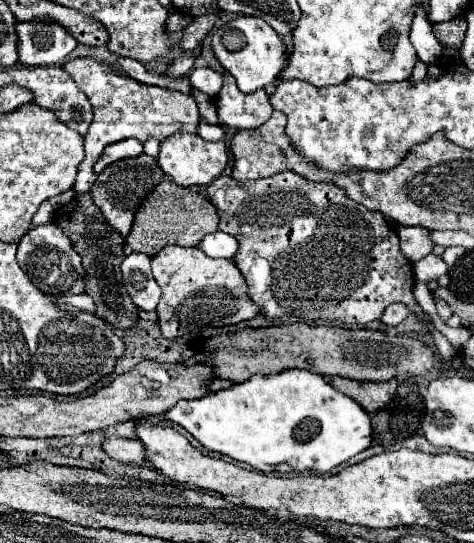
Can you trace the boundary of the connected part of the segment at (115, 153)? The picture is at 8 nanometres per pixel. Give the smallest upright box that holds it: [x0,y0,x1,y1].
[94,139,144,173]

